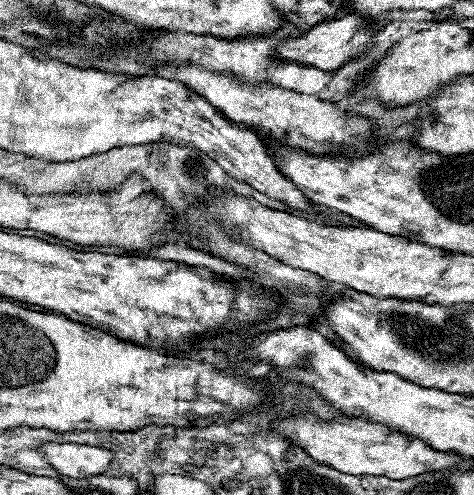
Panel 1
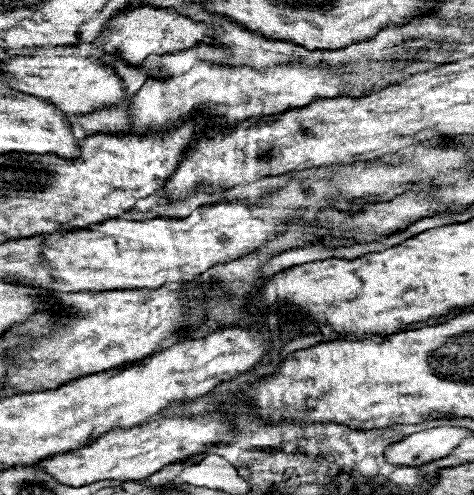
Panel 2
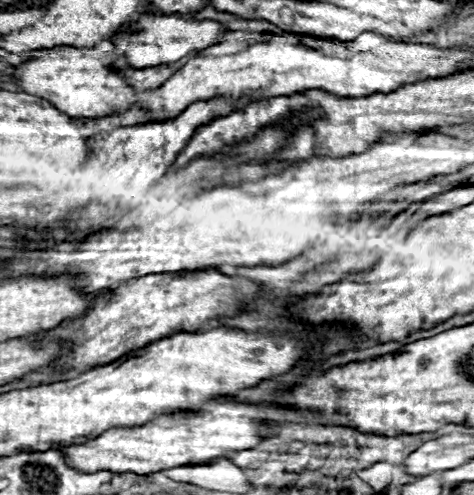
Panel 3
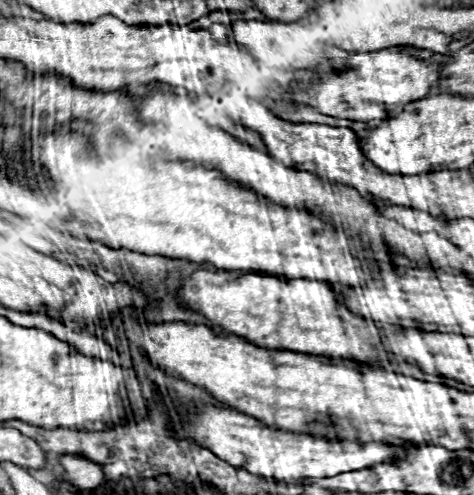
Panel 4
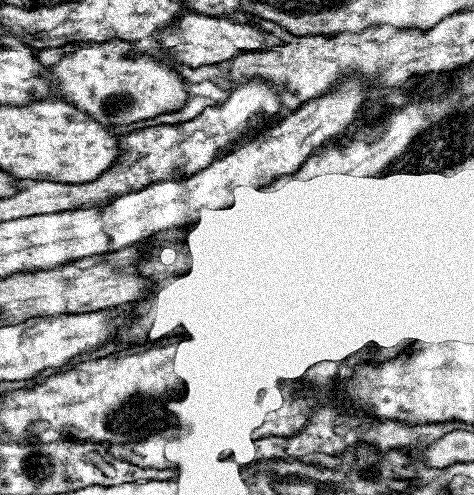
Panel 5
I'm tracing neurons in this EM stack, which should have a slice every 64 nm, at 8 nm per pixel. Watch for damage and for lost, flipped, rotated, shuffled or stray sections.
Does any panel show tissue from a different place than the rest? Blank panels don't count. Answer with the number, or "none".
none

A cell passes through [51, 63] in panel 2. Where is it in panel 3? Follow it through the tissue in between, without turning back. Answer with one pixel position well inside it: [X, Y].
[81, 86]

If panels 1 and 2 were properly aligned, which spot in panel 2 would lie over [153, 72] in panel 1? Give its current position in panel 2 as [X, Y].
[324, 94]

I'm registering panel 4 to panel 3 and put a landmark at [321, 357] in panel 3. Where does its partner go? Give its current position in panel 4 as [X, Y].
[152, 355]

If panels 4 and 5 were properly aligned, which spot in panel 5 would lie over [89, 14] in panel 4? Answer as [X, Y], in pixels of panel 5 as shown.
[401, 17]

